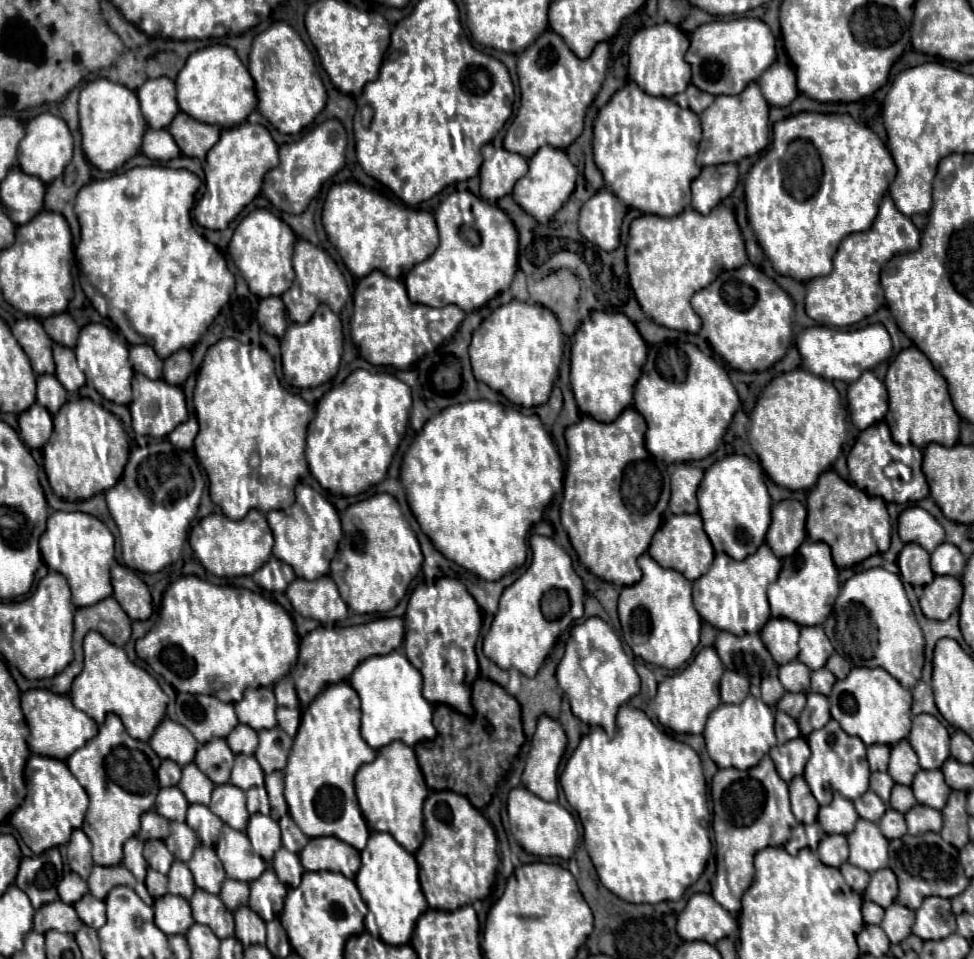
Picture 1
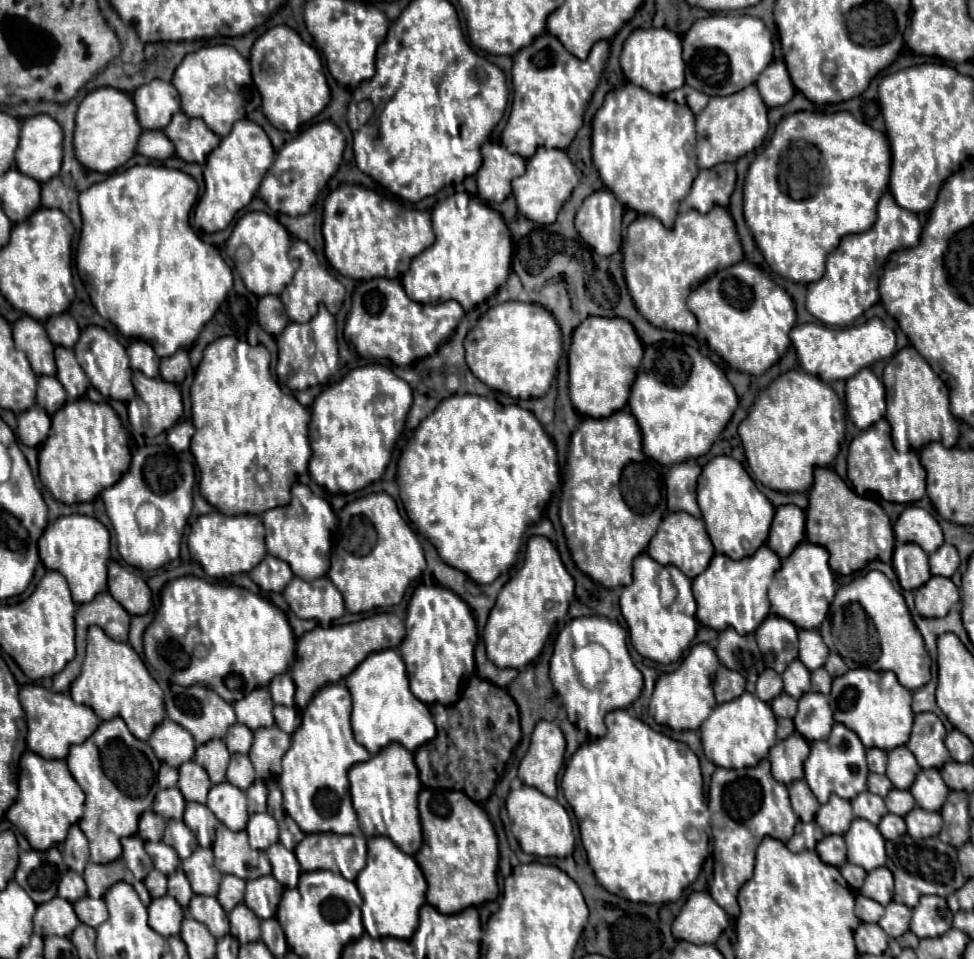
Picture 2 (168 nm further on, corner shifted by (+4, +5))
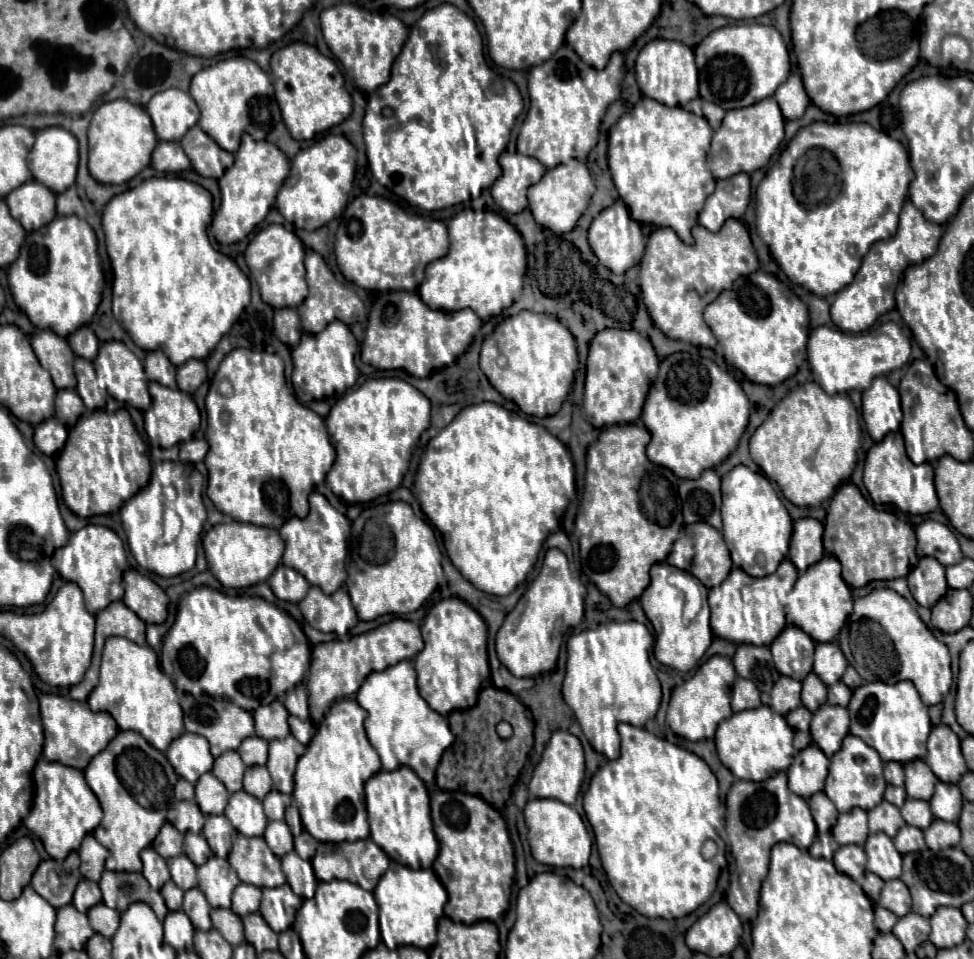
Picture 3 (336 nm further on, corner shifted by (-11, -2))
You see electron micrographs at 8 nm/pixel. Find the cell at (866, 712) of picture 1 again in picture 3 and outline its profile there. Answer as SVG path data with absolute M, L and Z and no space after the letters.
M904 680L896 684L870 682L854 690L848 704L850 712L850 734L862 738L872 746L884 762L908 764L912 760L922 760L926 756L926 740L932 730L928 718L928 706L920 700L914 684Z

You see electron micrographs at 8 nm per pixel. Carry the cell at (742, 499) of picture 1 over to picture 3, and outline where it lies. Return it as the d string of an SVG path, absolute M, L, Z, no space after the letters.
M736 466L722 478L722 492L722 534L728 544L734 566L742 568L754 578L762 578L776 572L780 562L788 556L792 518L772 484L760 472L752 472L746 466Z

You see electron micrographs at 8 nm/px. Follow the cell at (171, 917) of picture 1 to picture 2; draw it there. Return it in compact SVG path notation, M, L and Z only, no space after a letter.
M169 895L153 899L149 905L149 925L163 937L179 935L183 921L183 907Z

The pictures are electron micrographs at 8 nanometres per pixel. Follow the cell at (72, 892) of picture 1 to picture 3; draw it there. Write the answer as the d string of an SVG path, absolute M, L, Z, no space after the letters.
M80 880L76 892L74 892L74 898L72 898L72 904L80 910L80 912L88 912L92 906L100 904L102 902L102 894L100 894L100 888L96 882L92 880Z

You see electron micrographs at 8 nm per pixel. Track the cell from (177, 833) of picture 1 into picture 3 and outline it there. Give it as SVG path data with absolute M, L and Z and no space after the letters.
M186 832L186 838L184 838L184 854L196 866L202 866L210 858L210 848L208 848L208 842L204 840L204 836L202 834Z

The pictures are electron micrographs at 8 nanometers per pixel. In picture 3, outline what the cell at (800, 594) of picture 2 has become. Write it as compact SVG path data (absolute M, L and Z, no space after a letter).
M824 556L804 574L800 574L792 592L788 594L786 622L802 628L816 642L834 642L846 618L852 614L852 594L840 572L840 562L834 556Z

